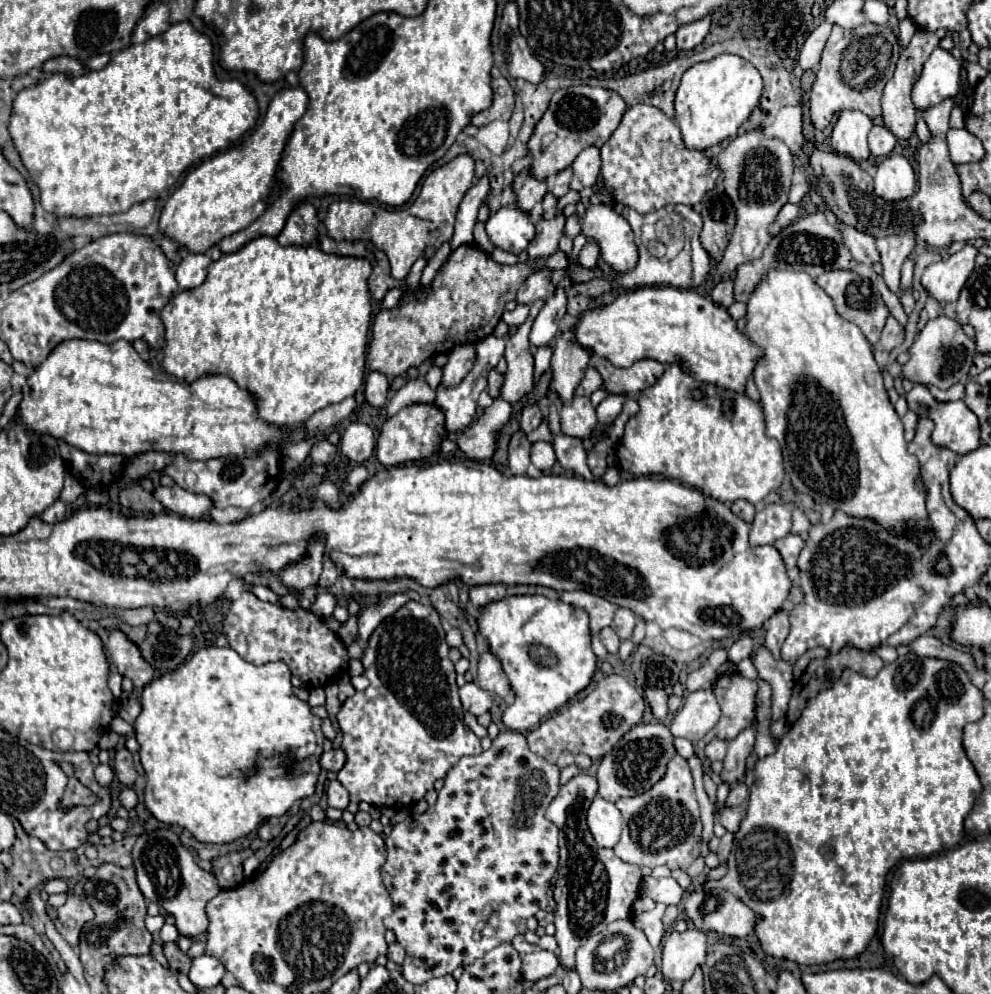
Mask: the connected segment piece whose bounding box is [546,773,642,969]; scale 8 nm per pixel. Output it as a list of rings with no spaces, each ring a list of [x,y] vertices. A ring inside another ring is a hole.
[[[578,773],[560,789],[560,795],[550,803],[546,811],[548,819],[560,829],[560,863],[554,883],[554,925],[556,941],[560,947],[560,965],[566,969],[574,967],[574,953],[586,941],[586,937],[600,933],[616,919],[630,917],[630,905],[638,897],[642,883],[638,865],[624,863],[614,855],[612,849],[602,849],[592,839],[592,833],[586,825],[586,811],[596,793],[596,777]]]

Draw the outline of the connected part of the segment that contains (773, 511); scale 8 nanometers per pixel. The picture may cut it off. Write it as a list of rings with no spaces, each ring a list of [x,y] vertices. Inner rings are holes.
[[[772,503],[760,509],[752,521],[750,543],[758,545],[772,545],[776,539],[782,539],[790,533],[792,527],[792,509],[784,503]]]

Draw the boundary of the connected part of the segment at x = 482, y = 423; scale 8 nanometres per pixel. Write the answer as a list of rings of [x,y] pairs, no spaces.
[[[502,397],[494,399],[494,403],[486,407],[482,415],[456,437],[460,451],[474,461],[490,459],[496,451],[498,431],[502,425],[510,421],[510,415],[512,415],[512,405]]]

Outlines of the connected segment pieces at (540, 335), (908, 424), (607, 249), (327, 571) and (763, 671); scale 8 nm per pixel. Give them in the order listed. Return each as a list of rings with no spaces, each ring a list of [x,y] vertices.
[[[556,287],[556,291],[544,301],[544,307],[534,319],[532,333],[530,333],[530,345],[532,347],[548,345],[556,337],[558,323],[562,321],[564,315],[566,315],[566,293],[562,287]]]
[[[908,411],[908,413],[902,417],[902,425],[904,425],[904,437],[906,437],[906,441],[910,441],[910,439],[914,437],[916,421],[918,421],[918,415],[916,415],[914,411]]]
[[[591,187],[584,188],[580,191],[580,201],[584,204],[586,209],[586,217],[582,219],[582,233],[586,237],[592,237],[598,247],[600,247],[600,255],[602,259],[618,273],[624,271],[632,271],[632,267],[636,267],[636,259],[638,259],[638,249],[634,243],[634,233],[628,225],[628,221],[624,217],[620,217],[612,207],[604,207],[604,205],[592,205],[589,202],[591,194],[593,194]]]
[[[328,557],[323,558],[323,568],[322,575],[320,575],[320,587],[324,587],[324,589],[328,589],[328,587],[332,587],[332,583],[337,580],[340,571],[334,567],[334,563],[328,559]]]
[[[760,645],[754,651],[752,663],[758,671],[758,677],[772,687],[772,719],[776,721],[786,715],[786,709],[788,709],[792,690],[796,683],[793,665],[782,659],[774,659],[772,653],[764,645]]]

